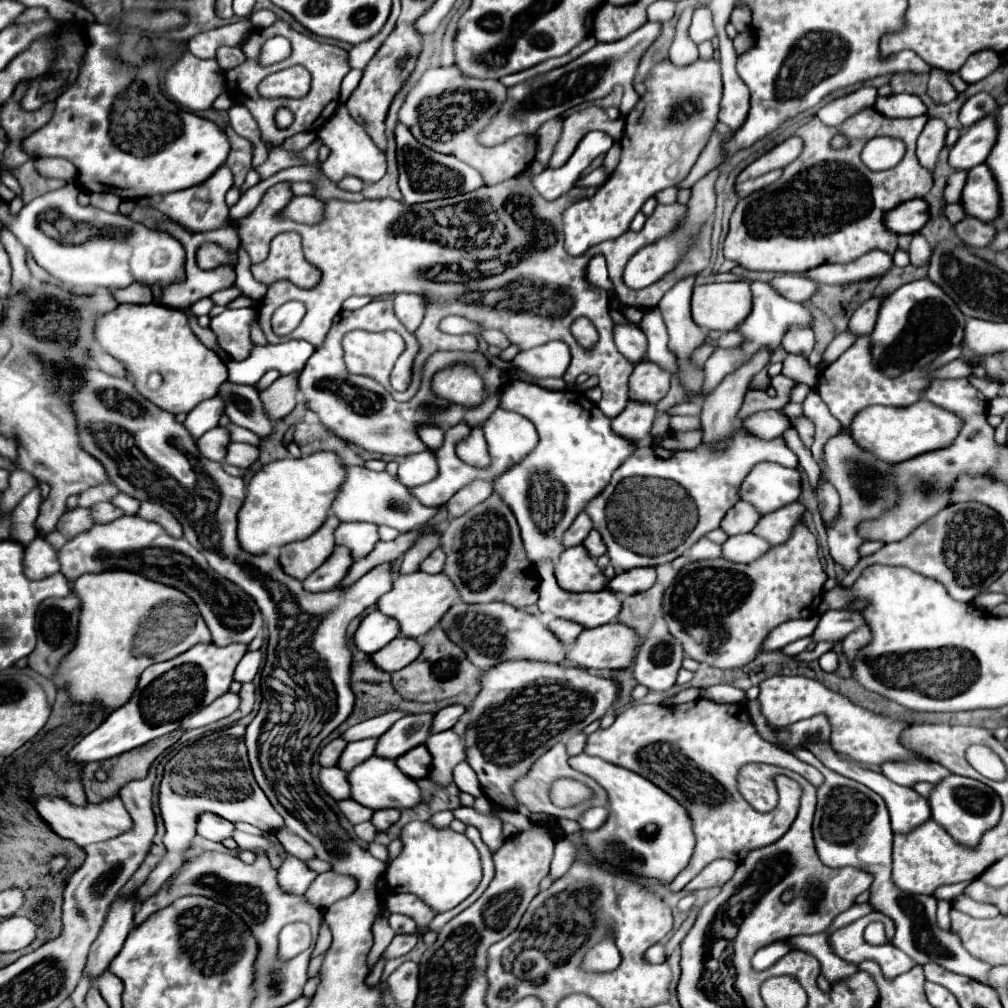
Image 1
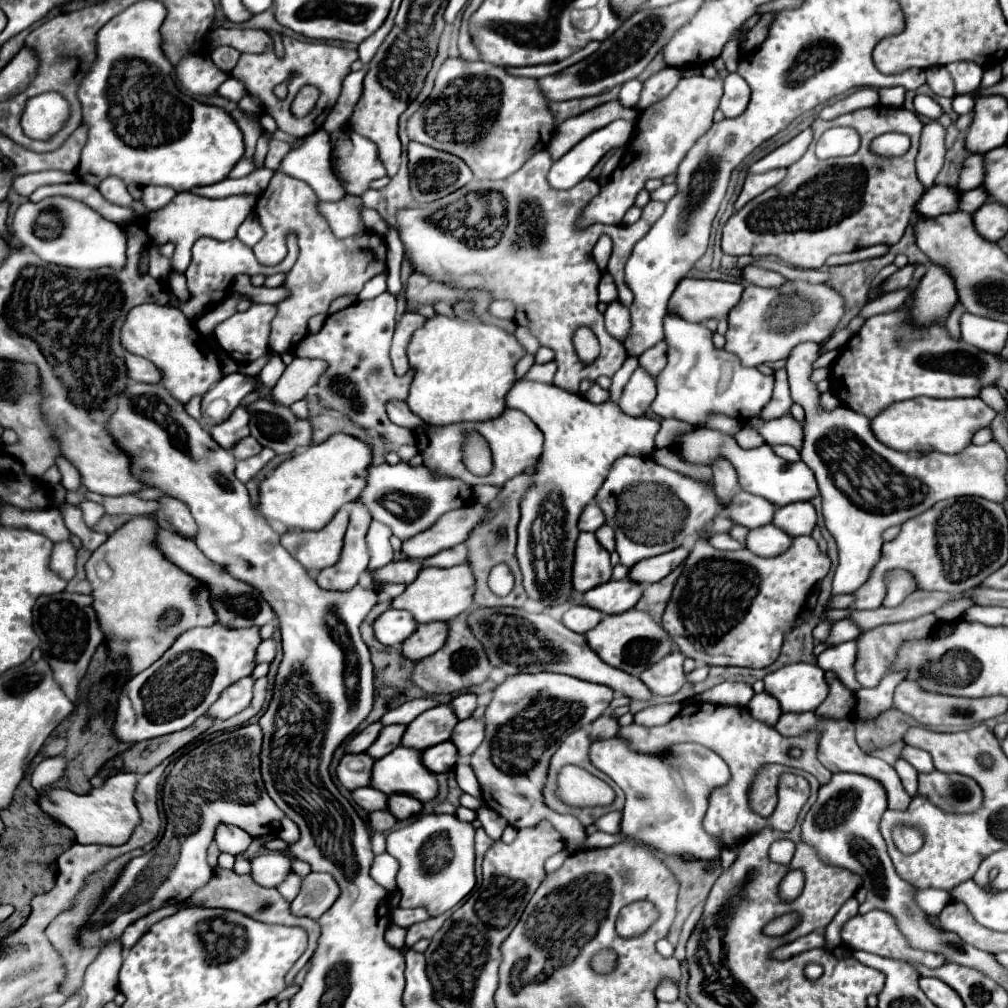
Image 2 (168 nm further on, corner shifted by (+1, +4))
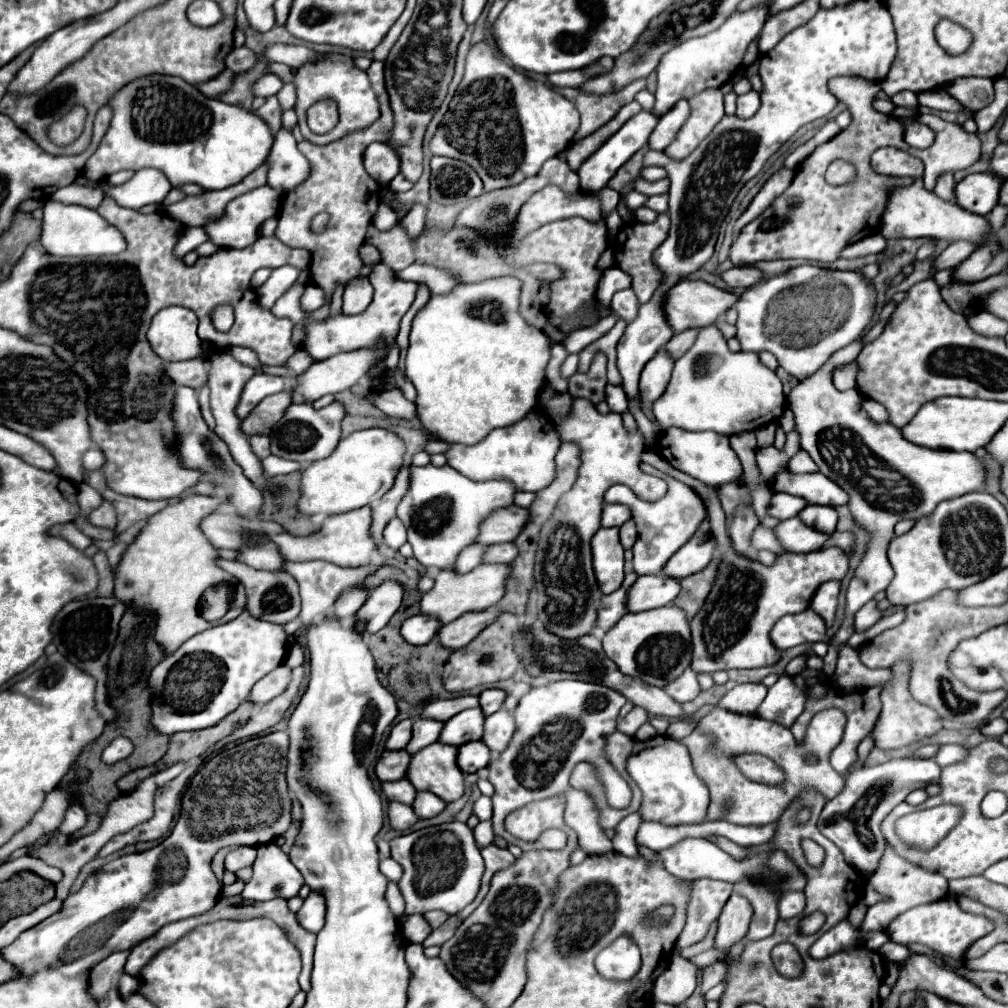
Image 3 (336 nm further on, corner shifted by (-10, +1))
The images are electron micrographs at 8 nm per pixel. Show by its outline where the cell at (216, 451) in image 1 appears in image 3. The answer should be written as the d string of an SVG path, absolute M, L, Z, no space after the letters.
M280 392L274 396L264 398L252 412L250 416L242 422L244 434L270 434L272 426L282 420L284 412L292 404L292 392Z

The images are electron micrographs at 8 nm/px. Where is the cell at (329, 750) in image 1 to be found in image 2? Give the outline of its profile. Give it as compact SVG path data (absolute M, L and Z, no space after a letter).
M373 723L373 725L367 725L363 731L359 731L357 735L353 735L347 743L345 743L345 751L347 753L363 753L377 737L377 733L381 731L381 723Z

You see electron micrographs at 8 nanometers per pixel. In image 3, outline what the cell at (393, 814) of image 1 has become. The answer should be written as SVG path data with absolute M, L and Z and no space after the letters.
M418 792L412 808L418 814L418 818L434 818L446 808L446 802L434 796L432 792Z

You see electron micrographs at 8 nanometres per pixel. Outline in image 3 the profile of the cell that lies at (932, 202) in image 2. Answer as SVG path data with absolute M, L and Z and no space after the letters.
M992 172L970 174L956 186L956 202L964 210L986 216L998 204L998 192L1004 184L1004 178L994 176Z

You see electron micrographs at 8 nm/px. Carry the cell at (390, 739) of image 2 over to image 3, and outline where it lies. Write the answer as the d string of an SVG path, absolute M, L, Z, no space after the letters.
M418 718L418 720L414 722L412 740L410 740L410 744L408 744L408 748L406 748L406 750L408 750L408 752L412 752L412 754L416 754L418 750L422 750L422 748L426 748L426 746L434 744L434 742L438 740L438 736L440 736L442 728L444 728L444 722L440 722L440 720Z

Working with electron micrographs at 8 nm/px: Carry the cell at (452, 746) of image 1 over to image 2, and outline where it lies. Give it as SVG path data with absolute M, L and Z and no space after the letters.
M465 719L465 721L459 721L455 727L453 727L453 733L451 733L451 743L457 747L457 761L459 763L469 763L469 757L471 753L477 749L477 745L481 743L481 737L483 737L483 721L481 719Z

